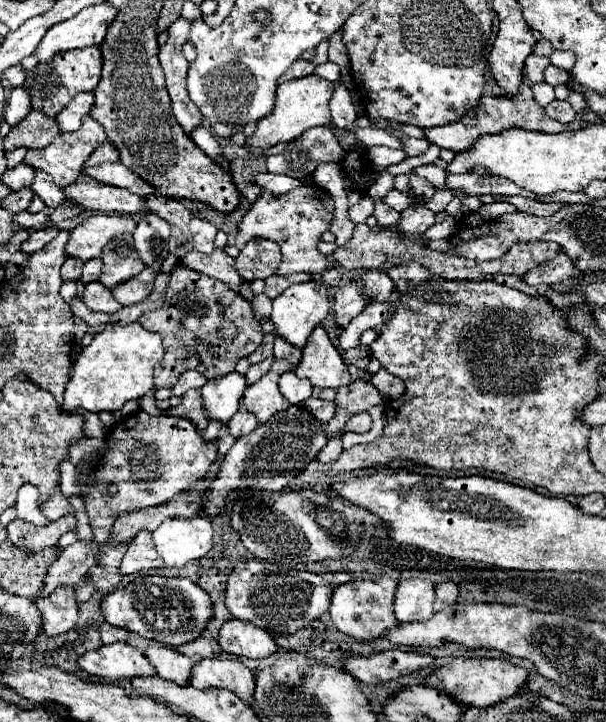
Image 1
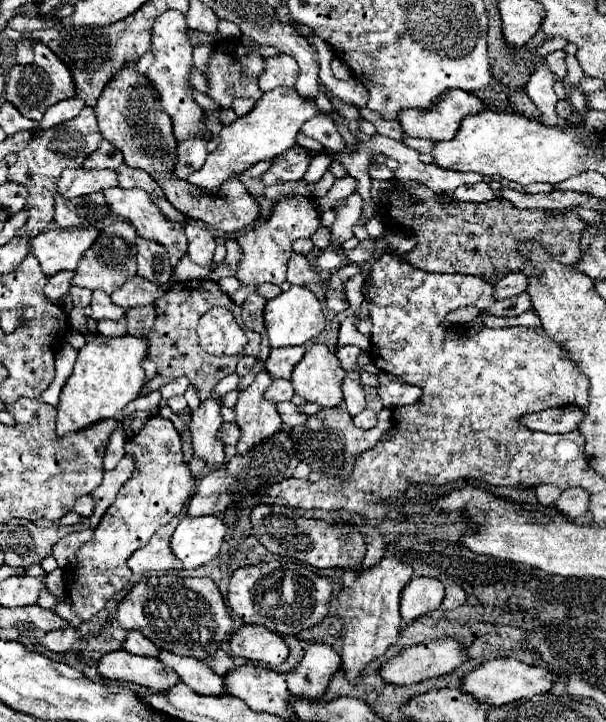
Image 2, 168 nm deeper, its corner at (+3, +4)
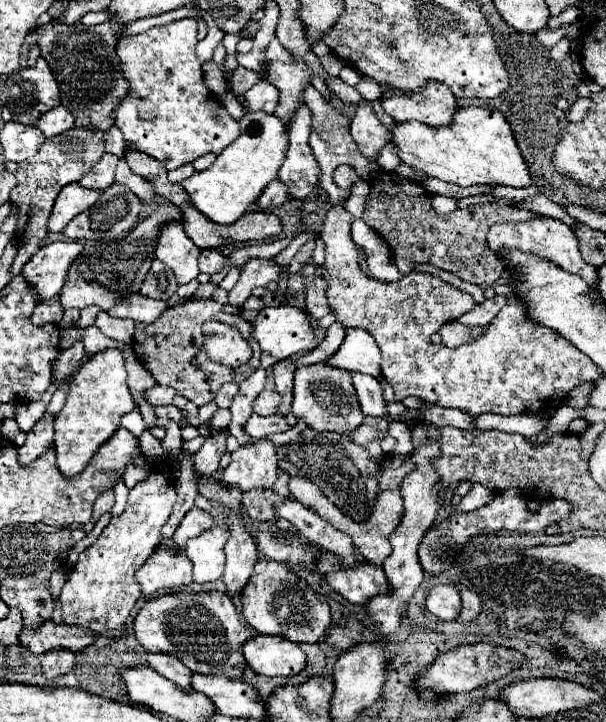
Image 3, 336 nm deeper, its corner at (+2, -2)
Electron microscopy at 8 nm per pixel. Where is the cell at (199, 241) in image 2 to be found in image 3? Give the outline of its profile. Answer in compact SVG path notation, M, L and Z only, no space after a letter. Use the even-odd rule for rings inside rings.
M213 249L201 251L199 269L201 269L203 273L215 275L215 273L219 273L223 267L225 267L225 255L223 255L221 251L213 251Z

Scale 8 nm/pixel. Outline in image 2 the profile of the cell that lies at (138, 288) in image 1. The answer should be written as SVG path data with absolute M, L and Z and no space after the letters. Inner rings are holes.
M136 275L128 279L120 289L116 289L110 297L116 305L128 309L128 307L138 307L138 305L150 305L160 295L164 295L164 289L160 285Z

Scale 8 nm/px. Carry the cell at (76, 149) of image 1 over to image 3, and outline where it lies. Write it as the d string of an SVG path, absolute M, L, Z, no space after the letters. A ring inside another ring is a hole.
M69 129L69 133L61 133L53 139L47 139L33 159L19 163L19 169L15 171L17 187L11 193L11 201L19 209L17 233L15 233L17 235L15 243L19 247L19 253L13 261L11 275L21 273L23 265L37 253L41 241L47 237L47 231L45 231L47 217L53 209L53 203L59 191L69 183L77 183L85 173L89 173L89 169L99 161L103 153L105 153L103 133L93 133L87 129Z

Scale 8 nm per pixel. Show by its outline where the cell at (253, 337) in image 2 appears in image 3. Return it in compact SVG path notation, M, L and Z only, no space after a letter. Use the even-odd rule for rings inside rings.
M187 299L185 303L165 309L157 321L153 321L149 325L135 325L133 351L135 351L137 359L143 363L143 367L149 369L149 373L155 377L157 383L177 389L179 395L187 397L195 405L205 405L205 403L213 401L223 383L241 383L243 379L247 379L259 367L259 355L261 355L261 349L257 349L257 343L251 337L251 323L247 323L241 315L225 313L223 305L213 299L201 299L201 301ZM209 319L223 321L223 323L239 329L239 333L249 341L253 355L245 365L225 367L225 365L213 363L207 357L203 343L199 343L199 341L203 337L201 325Z

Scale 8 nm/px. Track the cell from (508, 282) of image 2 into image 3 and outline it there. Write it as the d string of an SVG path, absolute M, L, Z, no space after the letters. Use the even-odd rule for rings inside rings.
M495 295L493 299L485 299L483 303L475 305L469 313L461 315L457 321L467 327L485 327L491 323L491 319L501 311L501 307L507 303L503 295Z

